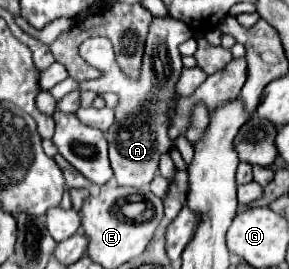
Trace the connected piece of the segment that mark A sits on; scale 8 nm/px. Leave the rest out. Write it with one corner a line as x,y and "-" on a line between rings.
171,16
153,18
151,34
147,36
141,74
137,80
125,74
117,74
113,46
107,38
95,36
79,46
81,58
101,72
97,80
81,82
81,90
115,92
119,96
119,104
115,106
115,120
107,130
109,160
119,186
131,186
131,188
149,186
159,170
159,158
163,154
169,154
169,150
173,148
173,140
167,134
171,126
169,110
173,108
173,100
177,98
175,84
179,82
183,70
179,44
189,38
193,38
193,32
185,22
179,22

